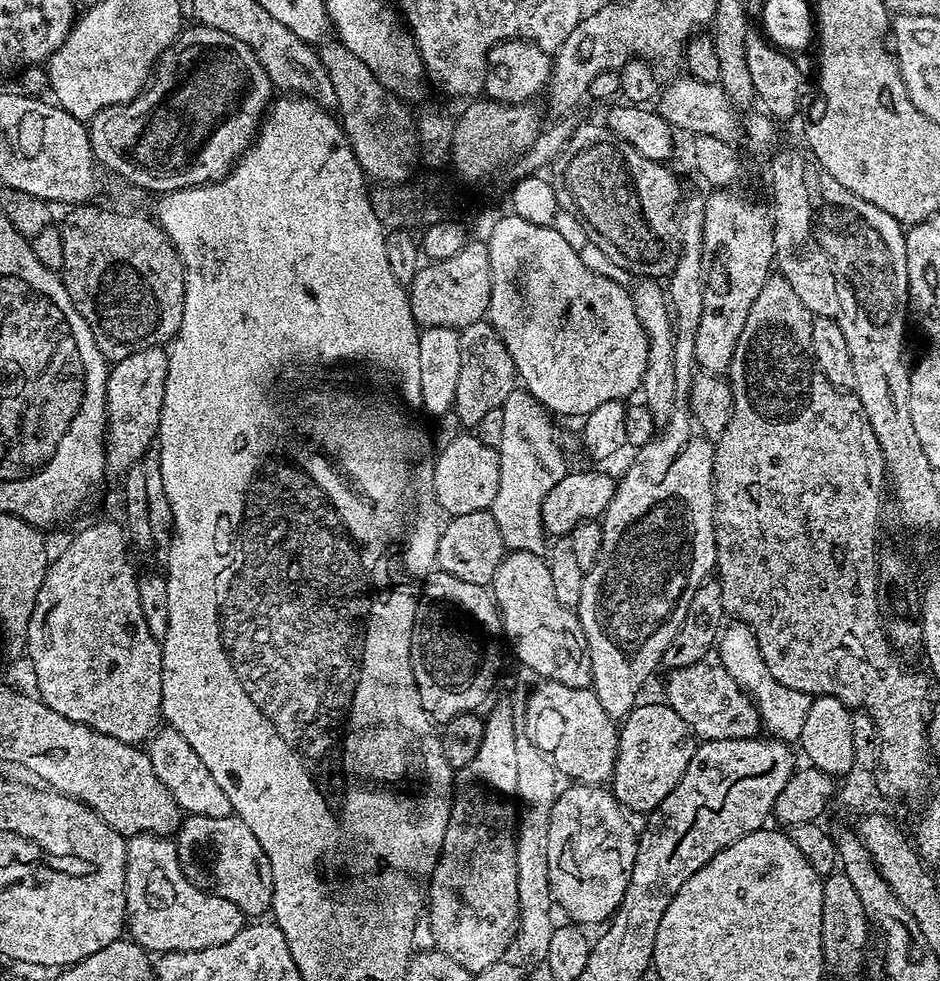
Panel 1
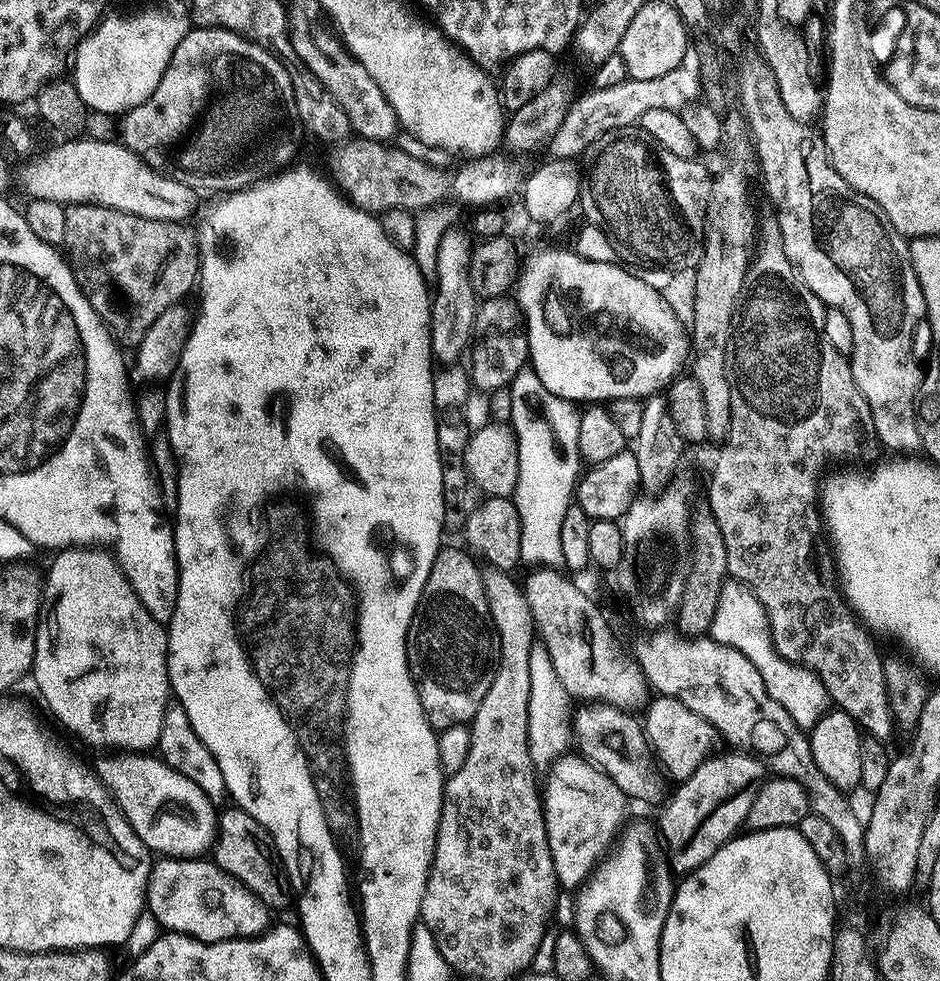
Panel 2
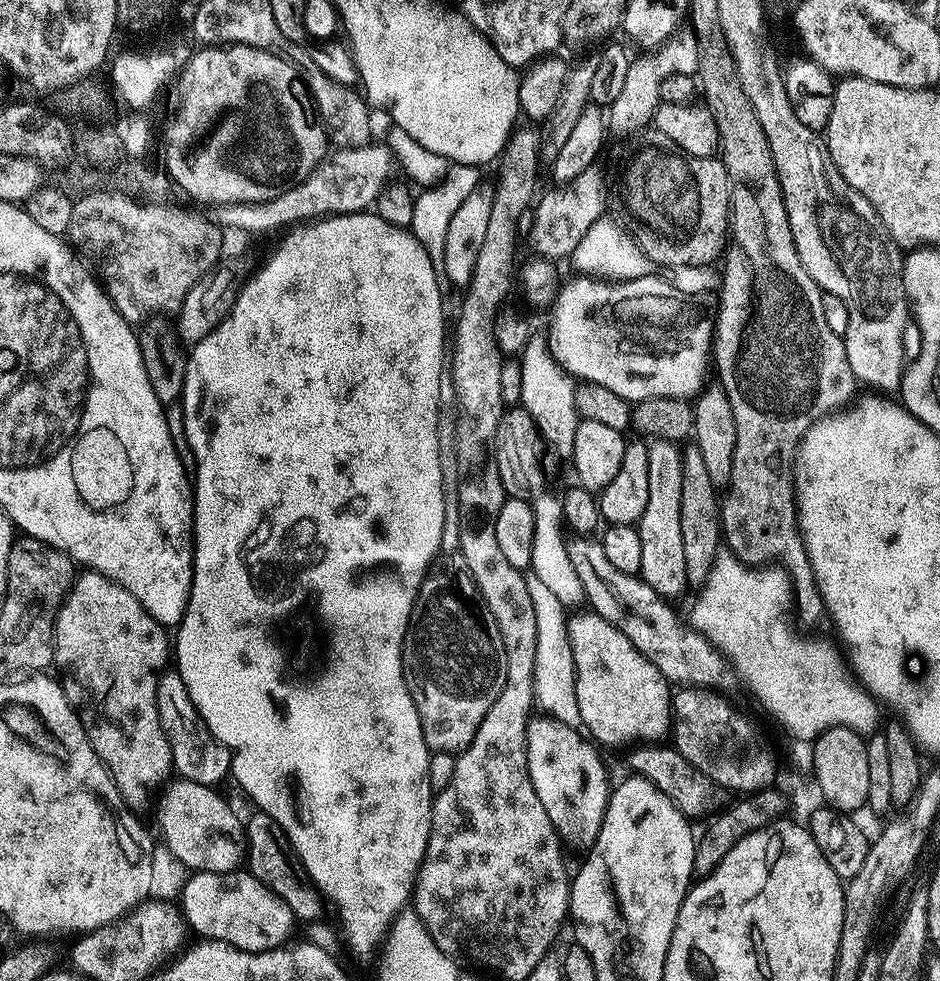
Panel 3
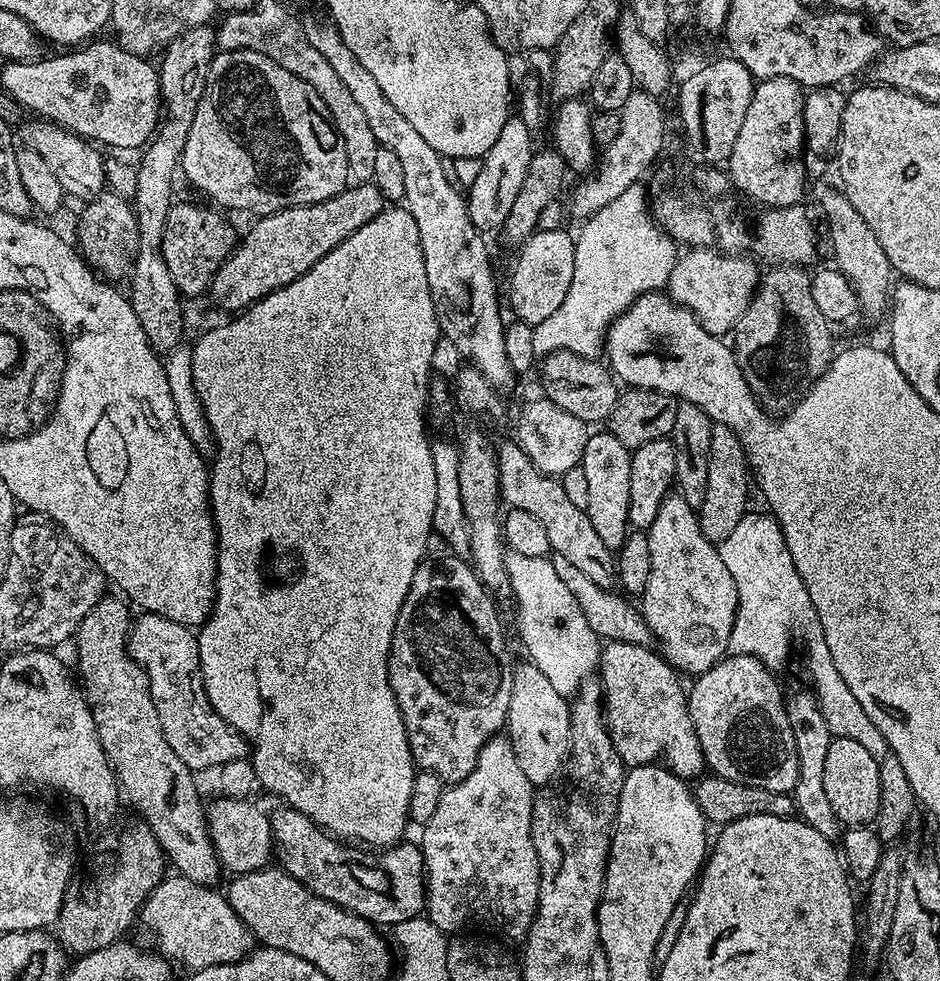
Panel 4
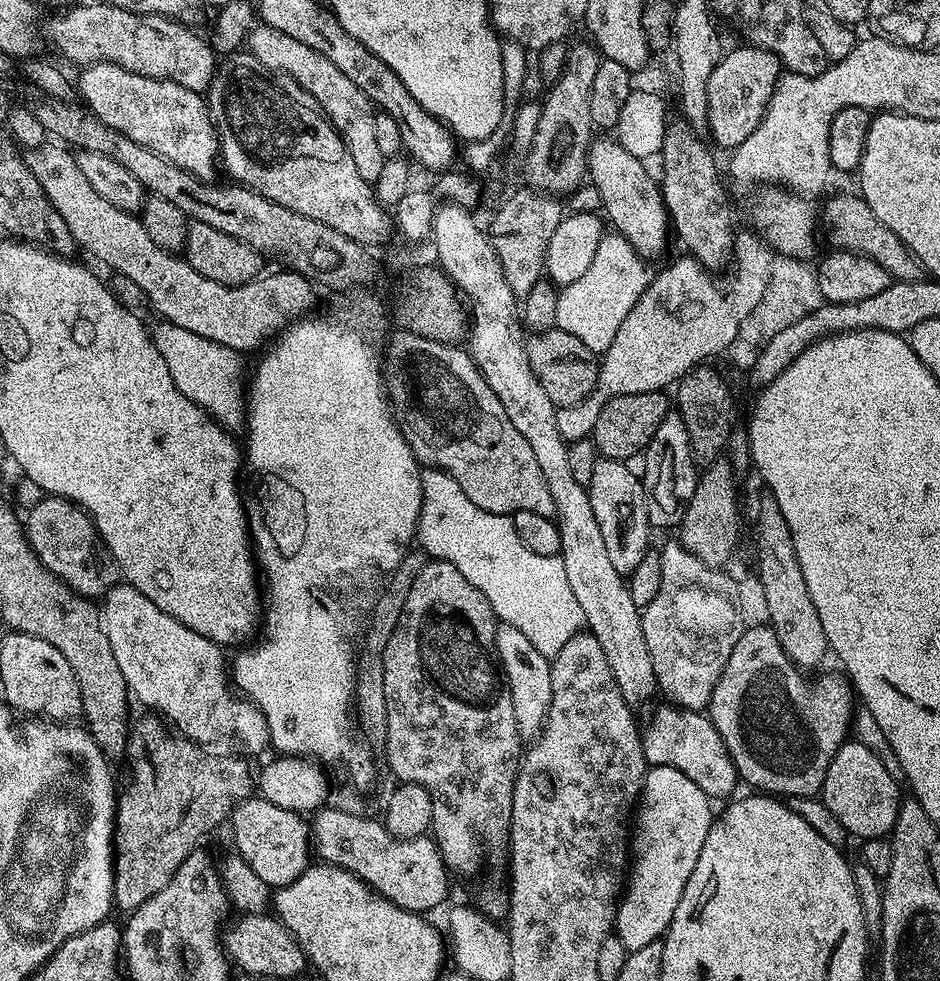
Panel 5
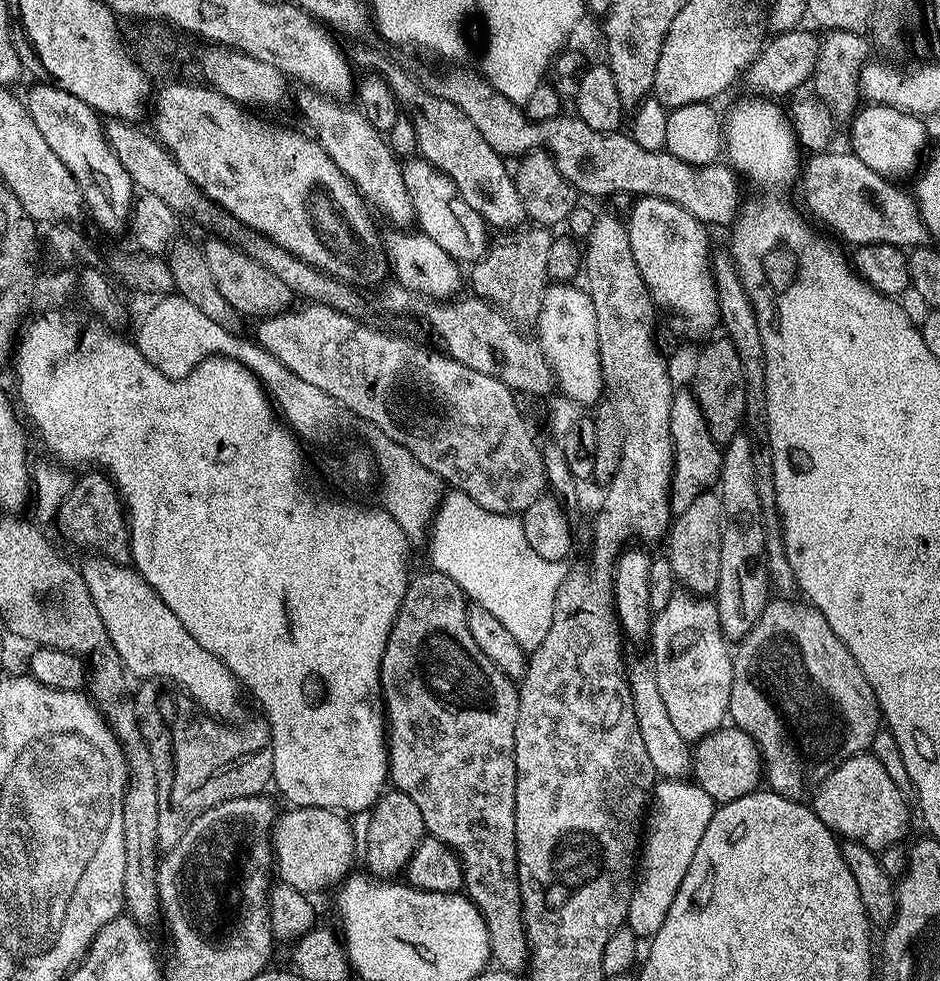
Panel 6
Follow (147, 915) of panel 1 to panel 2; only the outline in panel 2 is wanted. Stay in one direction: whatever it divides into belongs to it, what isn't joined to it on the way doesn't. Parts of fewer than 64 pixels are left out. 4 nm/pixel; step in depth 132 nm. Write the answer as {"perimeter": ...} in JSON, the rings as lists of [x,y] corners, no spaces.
{"perimeter":[[[160,858],[152,865],[152,875],[148,877],[147,911],[170,932],[180,932],[193,936],[207,944],[223,940],[239,940],[259,936],[269,927],[270,910],[251,892],[241,880],[234,879],[208,858]]]}

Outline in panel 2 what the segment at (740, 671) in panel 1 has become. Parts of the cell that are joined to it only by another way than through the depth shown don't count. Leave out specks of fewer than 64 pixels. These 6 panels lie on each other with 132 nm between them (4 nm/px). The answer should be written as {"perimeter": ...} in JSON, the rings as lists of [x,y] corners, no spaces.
{"perimeter":[[[729,579],[722,586],[718,598],[718,610],[714,610],[714,622],[710,636],[718,643],[746,654],[746,658],[754,662],[758,674],[762,674],[762,682],[766,686],[768,695],[786,710],[786,714],[790,714],[790,718],[794,718],[794,722],[800,728],[812,729],[824,713],[829,711],[828,690],[820,677],[812,669],[802,664],[792,663],[787,657],[780,656],[772,641],[768,614],[762,602],[739,580]]]}

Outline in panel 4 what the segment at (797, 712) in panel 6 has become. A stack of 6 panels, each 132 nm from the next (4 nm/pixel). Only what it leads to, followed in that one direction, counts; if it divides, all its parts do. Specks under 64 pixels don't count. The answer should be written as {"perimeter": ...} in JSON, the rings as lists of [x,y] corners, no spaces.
{"perimeter":[[[731,654],[725,655],[723,659],[717,661],[712,668],[697,675],[692,680],[692,689],[687,689],[686,695],[688,698],[688,713],[690,714],[690,722],[694,726],[694,734],[698,734],[698,742],[702,746],[702,754],[707,771],[714,776],[721,776],[724,779],[730,779],[732,782],[745,783],[746,786],[758,786],[765,790],[791,793],[798,782],[799,760],[796,753],[794,742],[794,731],[790,728],[790,721],[787,717],[785,708],[785,693],[780,692],[780,684],[775,680],[773,669],[768,668],[756,656],[734,656]]]}

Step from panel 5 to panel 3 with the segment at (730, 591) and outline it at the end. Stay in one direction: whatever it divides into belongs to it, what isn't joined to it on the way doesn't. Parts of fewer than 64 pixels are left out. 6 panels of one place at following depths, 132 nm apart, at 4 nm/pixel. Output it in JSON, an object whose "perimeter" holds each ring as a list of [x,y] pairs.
{"perimeter":[[[658,440],[649,445],[648,453],[649,501],[636,526],[642,540],[640,577],[656,593],[675,600],[690,584],[682,543],[682,452],[673,441]]]}

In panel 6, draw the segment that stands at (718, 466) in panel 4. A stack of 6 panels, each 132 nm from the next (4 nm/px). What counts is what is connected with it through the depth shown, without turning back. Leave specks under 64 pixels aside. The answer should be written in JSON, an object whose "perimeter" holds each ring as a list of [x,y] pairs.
{"perimeter":[[[709,490],[700,496],[695,496],[690,506],[683,508],[671,521],[666,533],[667,540],[666,559],[670,562],[670,570],[676,575],[677,585],[701,598],[715,593],[718,584],[718,554],[720,553],[719,495]]]}

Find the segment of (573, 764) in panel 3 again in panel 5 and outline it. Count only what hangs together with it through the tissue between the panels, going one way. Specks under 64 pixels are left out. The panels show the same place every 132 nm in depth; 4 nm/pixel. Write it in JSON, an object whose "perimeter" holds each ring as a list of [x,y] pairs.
{"perimeter":[[[503,622],[496,625],[496,653],[504,669],[504,676],[508,679],[520,739],[524,742],[535,741],[543,733],[544,719],[548,717],[552,701],[552,665],[549,657],[542,655],[534,642],[522,634],[522,630]]]}

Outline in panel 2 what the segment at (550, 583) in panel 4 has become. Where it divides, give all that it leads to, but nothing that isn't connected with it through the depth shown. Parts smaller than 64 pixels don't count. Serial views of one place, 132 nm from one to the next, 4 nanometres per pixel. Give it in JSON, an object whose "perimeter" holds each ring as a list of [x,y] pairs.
{"perimeter":[[[536,646],[530,656],[530,700],[529,700],[529,754],[536,766],[547,765],[553,758],[565,751],[567,744],[574,740],[574,701],[569,696],[566,686],[562,686],[562,678],[558,678],[558,670],[552,665],[552,659],[548,656],[548,649],[544,646]]]}

